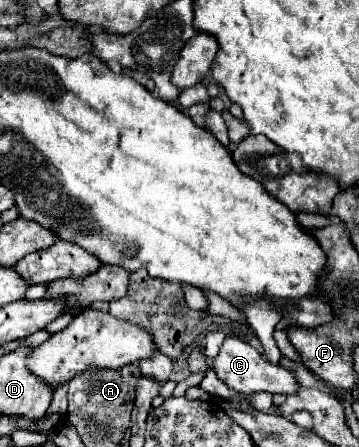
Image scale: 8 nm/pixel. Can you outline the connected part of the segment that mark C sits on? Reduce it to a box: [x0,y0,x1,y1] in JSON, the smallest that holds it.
[213,336,299,394]

